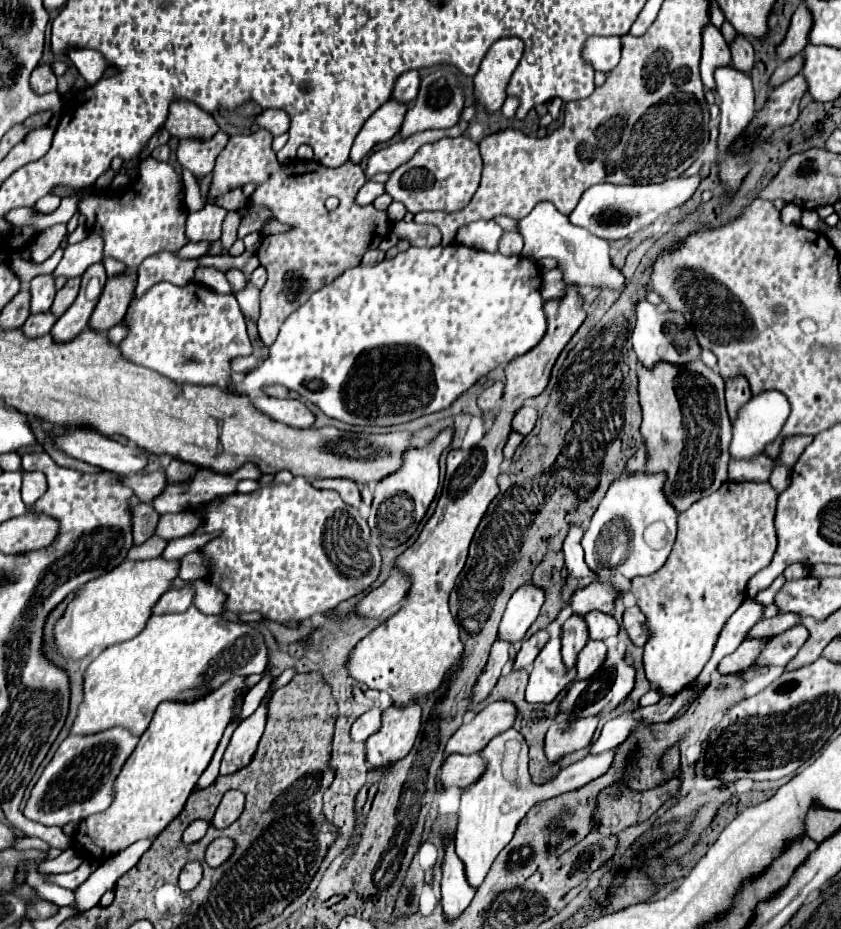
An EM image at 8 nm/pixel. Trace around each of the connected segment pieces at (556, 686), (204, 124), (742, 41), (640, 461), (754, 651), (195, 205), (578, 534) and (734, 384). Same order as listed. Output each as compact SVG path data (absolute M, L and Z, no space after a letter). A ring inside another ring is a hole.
M552 637L532 665L526 699L530 703L550 703L572 679L574 671L568 671L560 657L560 637Z
M174 101L164 127L174 139L206 141L214 133L212 117L190 101Z
M736 35L734 41L730 43L730 53L732 53L732 65L740 71L750 71L754 65L754 49L750 41L744 35Z
M642 445L638 451L636 451L636 455L628 461L628 465L626 465L626 471L642 471L644 467L646 467L646 445Z
M754 637L754 639L746 639L736 653L724 657L718 665L718 673L738 673L744 671L752 665L752 661L756 661L756 657L760 655L760 649L764 649L764 645L768 645L772 637Z
M182 169L183 184L185 185L184 203L189 212L199 211L205 206L205 200L200 194L196 178L187 169Z
M572 527L570 533L568 533L568 537L566 537L566 541L564 541L566 569L576 579L596 577L596 573L592 573L592 569L584 561L584 549L582 549L580 541L582 541L582 529L580 527Z
M736 375L732 379L724 379L724 383L726 383L728 413L730 413L730 419L734 419L736 411L752 397L752 391L750 391L750 385L748 385L744 375Z

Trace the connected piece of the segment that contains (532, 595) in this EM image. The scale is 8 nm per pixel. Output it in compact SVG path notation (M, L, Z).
M532 583L520 587L506 605L506 611L504 611L500 629L498 629L498 637L504 637L504 641L508 641L512 645L522 641L524 633L538 617L542 603L544 603L542 589L534 587Z

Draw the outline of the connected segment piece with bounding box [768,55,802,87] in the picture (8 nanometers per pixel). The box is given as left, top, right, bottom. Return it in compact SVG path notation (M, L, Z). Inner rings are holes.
M796 55L796 57L792 57L792 59L788 59L788 61L784 61L776 67L776 71L772 73L768 85L778 87L778 85L786 83L788 79L792 79L796 73L800 73L800 69L802 69L802 55Z

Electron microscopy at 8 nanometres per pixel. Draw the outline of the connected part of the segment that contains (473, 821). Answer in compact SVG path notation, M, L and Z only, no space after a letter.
M508 729L508 731L500 733L498 737L494 737L480 751L480 757L484 757L486 769L476 783L472 783L468 789L462 791L462 801L460 801L460 809L458 809L458 827L456 827L456 853L464 861L468 881L474 887L478 887L484 881L496 855L510 843L510 839L516 831L516 825L520 823L520 819L528 813L528 809L534 803L556 797L570 789L582 787L588 781L600 777L612 761L612 751L606 751L600 755L590 755L590 757L562 769L556 777L544 784L535 784L530 781L528 759L526 759L528 745L526 745L522 733L518 733L516 729Z

